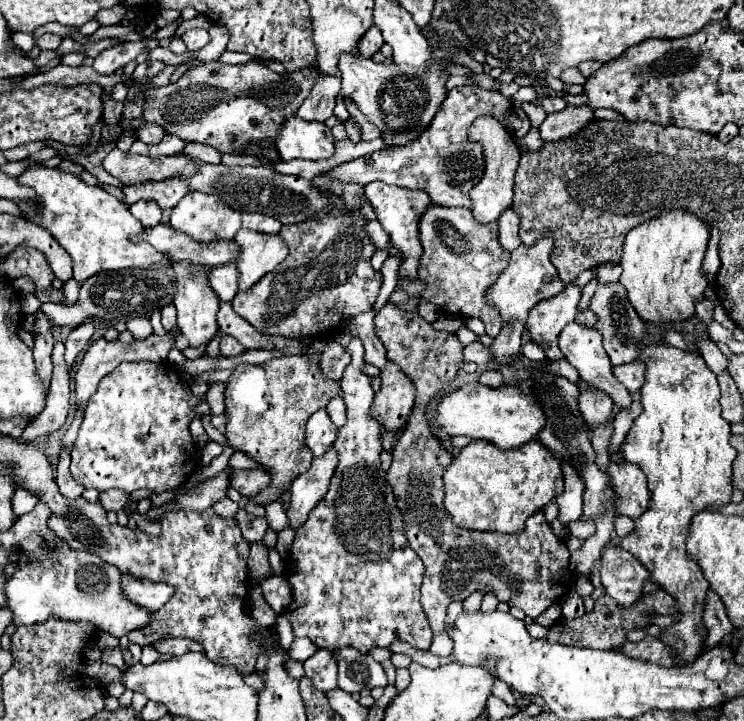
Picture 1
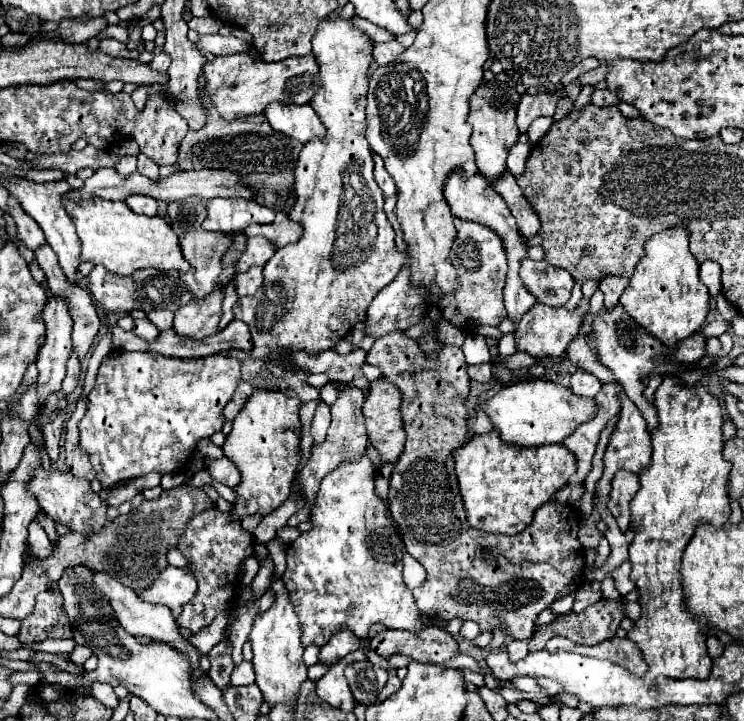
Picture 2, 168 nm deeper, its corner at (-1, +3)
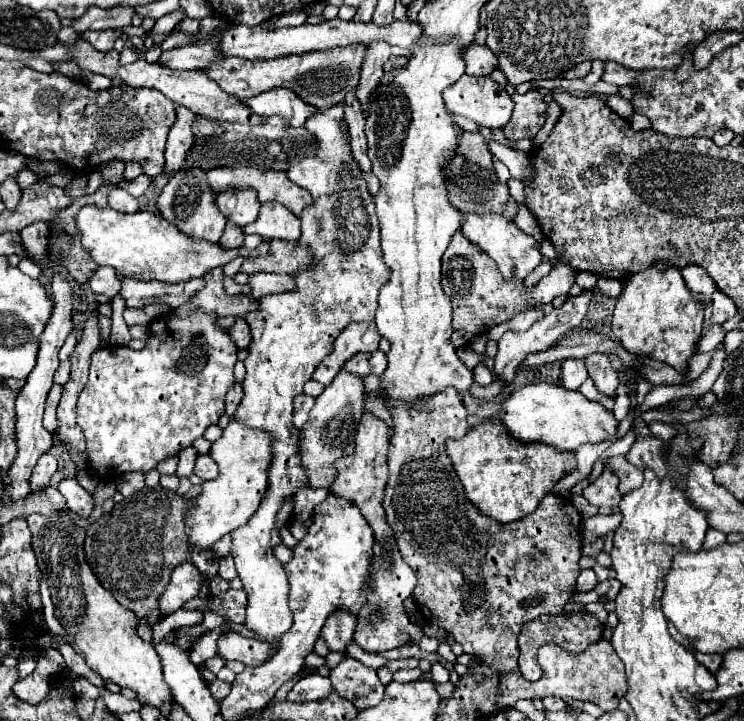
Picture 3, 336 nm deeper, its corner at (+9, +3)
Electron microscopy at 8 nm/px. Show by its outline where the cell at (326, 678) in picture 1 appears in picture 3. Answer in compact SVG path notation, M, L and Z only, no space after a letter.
M334 611L326 625L322 627L322 637L326 639L330 651L340 651L344 653L346 651L346 645L352 641L352 633L354 633L354 627L356 627L356 617L348 611Z

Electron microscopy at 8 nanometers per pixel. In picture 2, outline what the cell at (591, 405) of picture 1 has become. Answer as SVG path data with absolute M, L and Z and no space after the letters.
M580 369L572 375L572 387L570 387L570 389L572 389L576 395L594 399L596 393L600 391L600 387L602 387L602 383L596 381L596 377L592 377L592 375L588 375L588 373L580 371Z

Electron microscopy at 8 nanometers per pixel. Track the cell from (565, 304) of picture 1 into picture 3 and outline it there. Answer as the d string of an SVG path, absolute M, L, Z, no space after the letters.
M582 291L578 297L568 297L562 307L554 309L554 311L552 311L550 315L546 315L542 321L534 323L526 333L514 333L514 331L504 333L502 339L498 341L498 355L496 355L496 359L494 359L494 361L496 361L496 363L494 363L494 373L496 373L496 377L498 377L504 385L512 383L514 371L516 371L516 367L526 359L526 355L550 349L554 343L558 343L558 339L562 339L564 335L568 335L568 331L576 329L576 327L584 321L584 317L586 317L590 297L592 297L592 291Z

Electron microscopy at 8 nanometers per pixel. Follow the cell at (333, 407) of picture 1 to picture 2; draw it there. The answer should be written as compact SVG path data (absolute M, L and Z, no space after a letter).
M326 383L322 389L320 389L320 397L322 397L322 401L326 403L326 405L334 405L334 401L338 399L338 387L336 387L336 383Z

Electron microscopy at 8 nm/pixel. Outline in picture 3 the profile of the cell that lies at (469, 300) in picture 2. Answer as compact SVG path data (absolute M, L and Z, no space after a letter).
M460 231L454 233L444 257L442 257L442 289L450 297L452 303L452 345L456 349L468 347L476 335L486 335L494 325L504 323L518 315L520 311L528 309L530 305L544 305L552 303L560 295L568 295L570 287L574 285L576 271L564 263L556 261L552 271L542 277L530 293L526 293L526 285L520 279L504 279L494 265L494 259L490 259L484 251L480 251L474 243L470 243Z

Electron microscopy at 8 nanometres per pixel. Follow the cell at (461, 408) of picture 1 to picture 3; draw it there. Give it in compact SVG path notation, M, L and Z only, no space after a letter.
M526 385L514 391L502 405L498 413L500 421L508 425L510 435L514 435L522 443L546 443L556 447L558 451L576 451L582 443L602 443L606 439L616 437L618 421L614 413L604 405L586 399L580 391L570 391L562 385Z

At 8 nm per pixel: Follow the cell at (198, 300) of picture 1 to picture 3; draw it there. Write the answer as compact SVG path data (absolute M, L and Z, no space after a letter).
M186 165L168 181L164 193L158 197L158 211L186 235L196 235L212 243L218 243L224 233L226 217L216 207L216 191L208 185L206 171L198 167Z

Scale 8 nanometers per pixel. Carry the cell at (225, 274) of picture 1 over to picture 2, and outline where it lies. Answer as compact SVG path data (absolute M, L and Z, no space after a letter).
M250 267L248 271L234 275L230 283L234 283L236 293L240 297L242 295L252 295L262 285L262 267Z

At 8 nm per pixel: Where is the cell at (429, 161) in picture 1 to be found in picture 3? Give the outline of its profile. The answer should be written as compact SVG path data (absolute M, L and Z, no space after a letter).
M466 213L464 215L462 233L472 243L476 243L484 253L488 253L496 261L502 277L506 277L506 279L510 279L510 277L524 279L542 261L538 241L534 237L522 233L514 223L508 223L502 215L476 215L476 213Z

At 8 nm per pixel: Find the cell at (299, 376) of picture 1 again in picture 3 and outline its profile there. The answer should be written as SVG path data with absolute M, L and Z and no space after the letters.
M230 421L224 429L224 435L212 443L210 457L218 463L218 479L204 481L202 493L192 499L192 505L186 511L186 535L192 551L206 551L212 545L232 533L234 529L248 523L256 513L266 489L268 489L268 467L270 467L270 435L248 429L238 421Z

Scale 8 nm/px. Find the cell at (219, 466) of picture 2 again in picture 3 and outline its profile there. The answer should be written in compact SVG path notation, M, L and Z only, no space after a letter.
M198 455L194 475L198 475L202 481L214 479L214 477L218 477L218 465L214 463L214 459L210 455Z

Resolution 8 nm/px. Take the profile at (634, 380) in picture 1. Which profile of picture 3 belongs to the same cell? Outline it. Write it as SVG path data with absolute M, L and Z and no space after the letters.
M712 325L710 331L698 341L698 353L708 353L708 351L714 351L718 343L724 341L724 329L722 325Z

